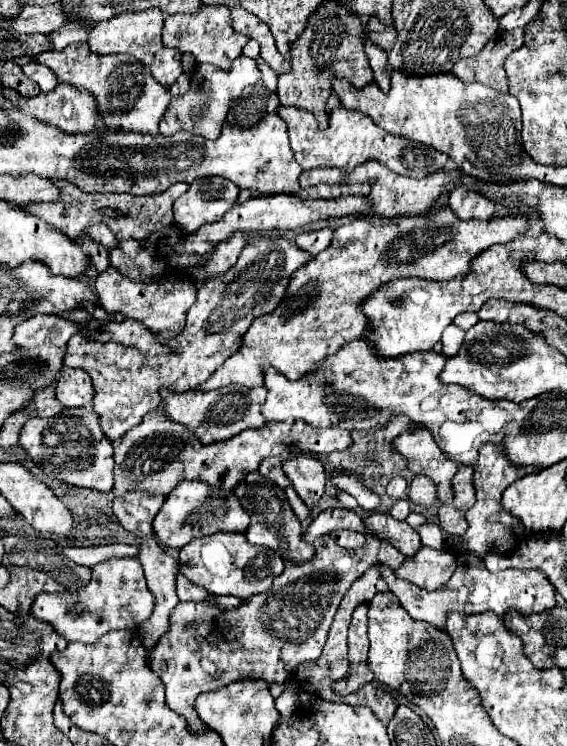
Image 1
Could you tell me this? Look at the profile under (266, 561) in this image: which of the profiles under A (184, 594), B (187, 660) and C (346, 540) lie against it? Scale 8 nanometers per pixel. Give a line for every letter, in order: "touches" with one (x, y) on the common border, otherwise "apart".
A: touches (193, 582)
B: touches (270, 587)
C: apart

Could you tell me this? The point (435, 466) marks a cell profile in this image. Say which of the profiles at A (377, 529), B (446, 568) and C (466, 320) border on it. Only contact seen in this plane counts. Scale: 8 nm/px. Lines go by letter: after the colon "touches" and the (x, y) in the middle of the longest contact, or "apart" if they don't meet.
A: apart
B: apart
C: apart

